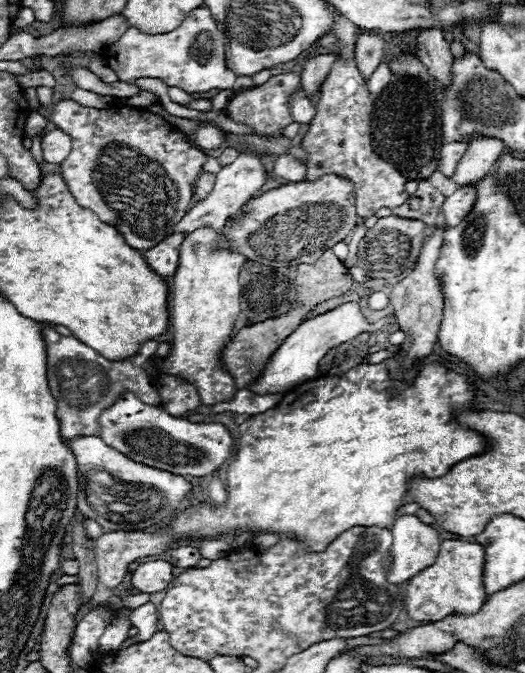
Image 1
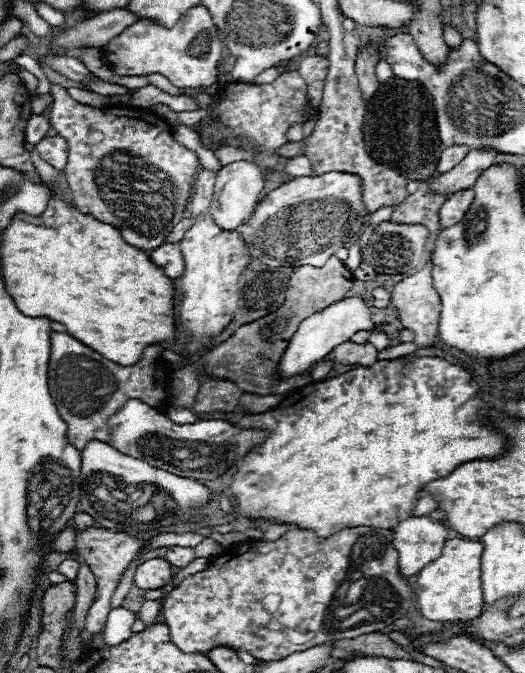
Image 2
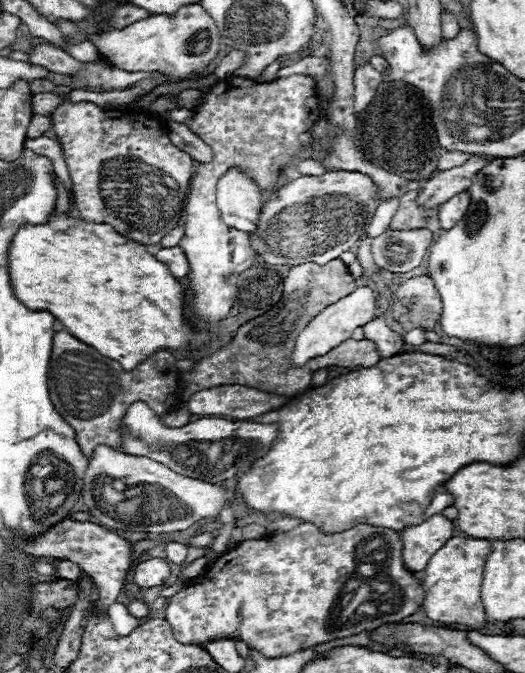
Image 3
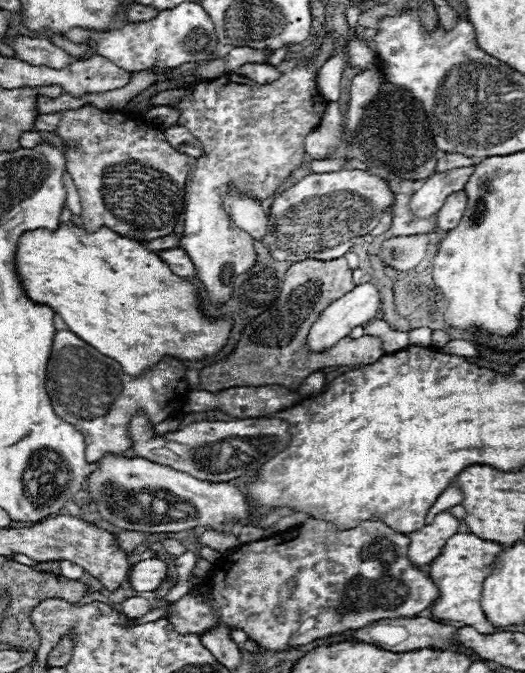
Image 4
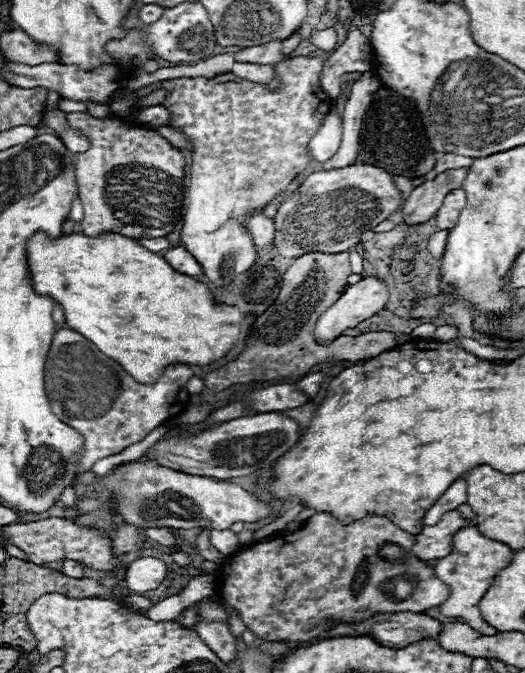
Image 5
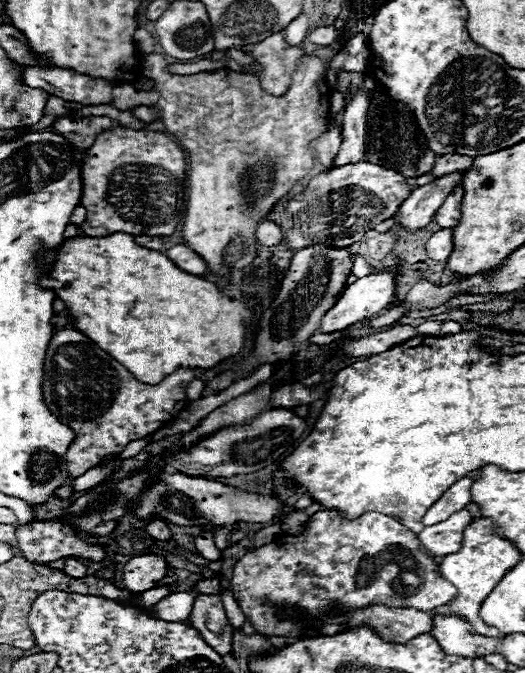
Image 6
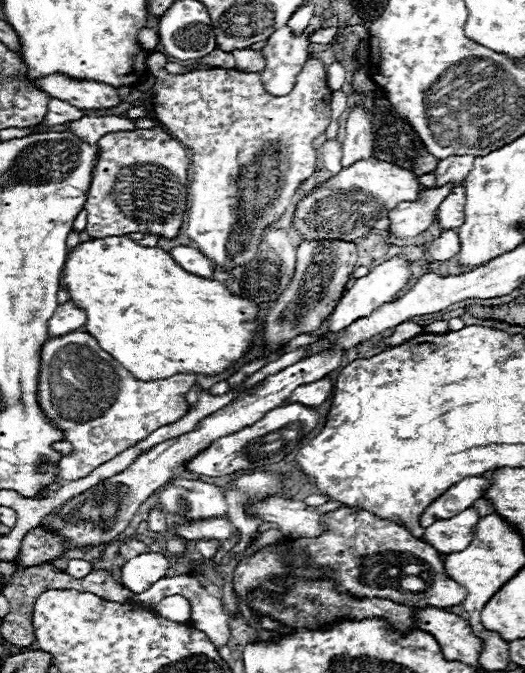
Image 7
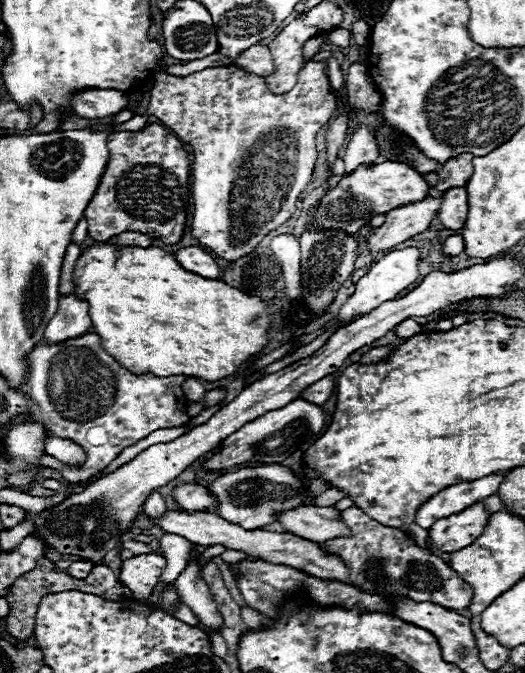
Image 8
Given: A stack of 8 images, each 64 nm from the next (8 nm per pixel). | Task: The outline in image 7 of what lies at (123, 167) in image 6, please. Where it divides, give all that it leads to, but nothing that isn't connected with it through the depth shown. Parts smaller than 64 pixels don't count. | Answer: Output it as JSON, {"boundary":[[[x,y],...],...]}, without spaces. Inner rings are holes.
{"boundary":[[[162,126],[134,132],[110,132],[98,140],[98,146],[102,152],[84,206],[88,212],[86,234],[90,238],[106,238],[142,232],[166,240],[176,238],[188,210],[188,150]]]}

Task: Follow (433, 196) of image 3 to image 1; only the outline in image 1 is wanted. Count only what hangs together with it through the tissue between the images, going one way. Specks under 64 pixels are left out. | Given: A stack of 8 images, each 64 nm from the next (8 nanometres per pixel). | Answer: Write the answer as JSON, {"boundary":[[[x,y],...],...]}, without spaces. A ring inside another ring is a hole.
{"boundary":[[[474,138],[468,144],[466,154],[458,162],[450,180],[454,180],[458,186],[478,182],[492,170],[492,166],[496,164],[496,160],[500,158],[502,152],[504,152],[502,142],[498,142],[494,138]]]}

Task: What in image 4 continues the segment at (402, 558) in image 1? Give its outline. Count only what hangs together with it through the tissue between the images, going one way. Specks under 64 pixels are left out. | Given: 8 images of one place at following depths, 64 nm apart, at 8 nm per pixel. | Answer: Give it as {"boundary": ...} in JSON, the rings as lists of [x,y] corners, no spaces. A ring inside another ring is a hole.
{"boundary":[[[442,512],[434,518],[432,524],[426,524],[418,532],[408,534],[410,536],[410,562],[416,566],[430,564],[446,546],[446,540],[458,532],[460,520],[452,516],[450,512]]]}

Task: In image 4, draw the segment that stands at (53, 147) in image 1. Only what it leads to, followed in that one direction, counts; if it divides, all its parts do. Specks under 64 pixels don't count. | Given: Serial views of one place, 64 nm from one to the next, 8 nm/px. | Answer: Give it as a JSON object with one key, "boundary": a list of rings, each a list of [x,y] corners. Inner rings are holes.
{"boundary":[[[26,130],[26,132],[20,134],[20,140],[18,140],[18,142],[20,142],[22,148],[34,148],[40,140],[42,140],[42,138],[40,138],[38,132],[34,132],[34,130]],[[68,174],[64,176],[64,184],[66,184],[66,190],[68,190],[66,206],[68,206],[68,210],[70,210],[74,216],[80,216],[80,212],[82,212],[82,208],[80,208],[80,196],[78,196],[76,186],[74,186],[74,182],[70,180],[70,176],[68,176]]]}

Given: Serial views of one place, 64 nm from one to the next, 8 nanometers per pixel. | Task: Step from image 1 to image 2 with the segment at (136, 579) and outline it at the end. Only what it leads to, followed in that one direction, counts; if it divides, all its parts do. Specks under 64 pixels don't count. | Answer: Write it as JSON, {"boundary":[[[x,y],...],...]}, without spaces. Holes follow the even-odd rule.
{"boundary":[[[152,558],[146,560],[144,564],[140,564],[136,568],[134,574],[134,584],[138,588],[144,590],[156,590],[156,588],[164,588],[166,584],[170,584],[172,580],[172,570],[170,570],[170,562],[164,558]]]}

